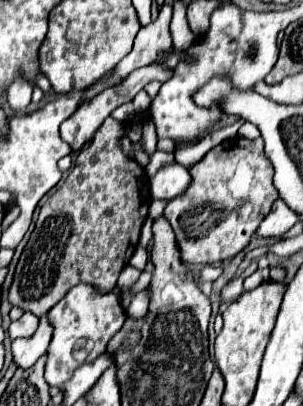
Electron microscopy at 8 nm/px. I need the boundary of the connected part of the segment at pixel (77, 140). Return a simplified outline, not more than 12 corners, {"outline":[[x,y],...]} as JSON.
{"outline":[[165,66],[135,70],[119,86],[82,104],[61,124],[61,138],[79,152],[117,106],[147,82],[171,78]]}

